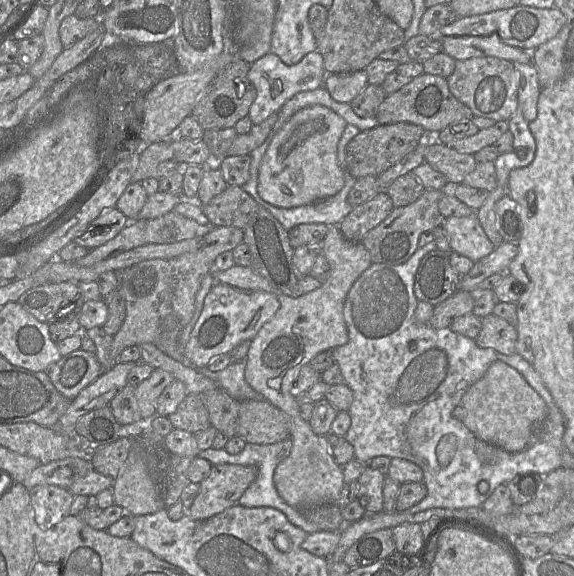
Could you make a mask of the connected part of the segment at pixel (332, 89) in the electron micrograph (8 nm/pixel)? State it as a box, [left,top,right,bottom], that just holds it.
[325,70,367,103]

